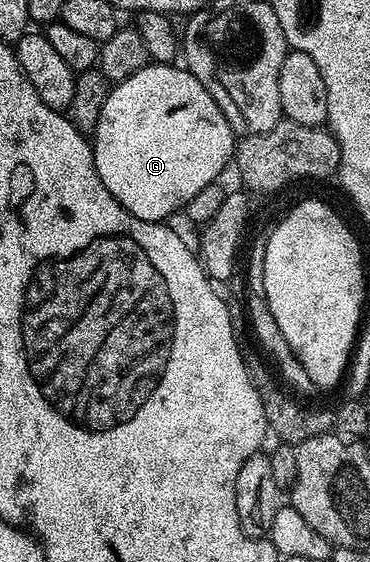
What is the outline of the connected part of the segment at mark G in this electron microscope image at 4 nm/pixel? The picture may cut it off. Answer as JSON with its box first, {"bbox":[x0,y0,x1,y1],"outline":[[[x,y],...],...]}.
{"bbox":[91,62,238,221],"outline":[[[150,62],[138,74],[113,83],[102,106],[98,126],[91,137],[92,161],[98,178],[110,190],[110,194],[134,218],[167,221],[168,216],[181,211],[198,190],[217,183],[224,167],[230,164],[238,143],[226,114],[214,102],[214,98],[183,66]]]}

